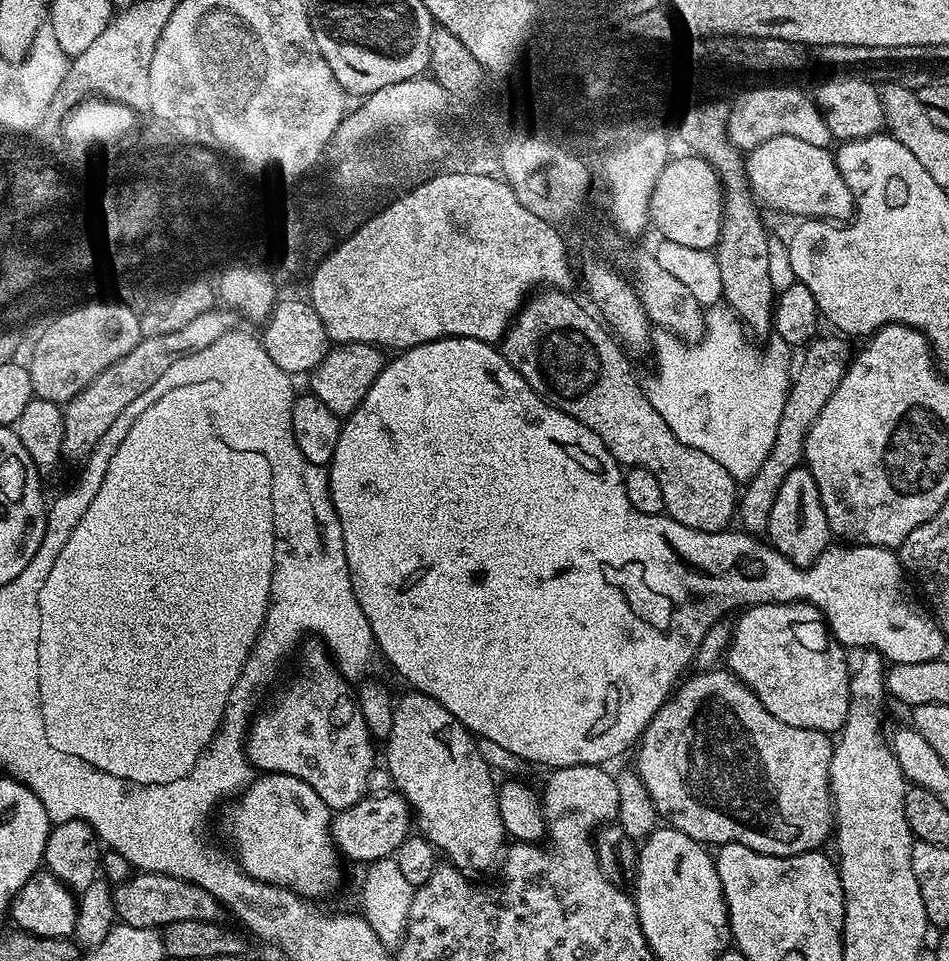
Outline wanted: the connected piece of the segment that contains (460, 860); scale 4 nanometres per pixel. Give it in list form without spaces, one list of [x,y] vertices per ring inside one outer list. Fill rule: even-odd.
[[[408,690],[394,707],[394,726],[382,756],[388,759],[388,772],[397,784],[393,785],[412,807],[419,831],[462,870],[495,865],[505,847],[506,833],[496,801],[498,786],[492,782],[494,774],[480,753],[481,745],[442,702],[424,692]]]

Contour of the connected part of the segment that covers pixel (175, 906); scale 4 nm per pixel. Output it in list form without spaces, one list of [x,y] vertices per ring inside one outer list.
[[[137,871],[120,883],[117,883],[112,889],[114,910],[116,911],[116,920],[122,924],[129,924],[135,928],[156,928],[166,924],[173,924],[179,920],[215,920],[221,919],[222,905],[220,901],[197,884],[189,884],[187,880],[171,876],[165,872],[142,872]]]

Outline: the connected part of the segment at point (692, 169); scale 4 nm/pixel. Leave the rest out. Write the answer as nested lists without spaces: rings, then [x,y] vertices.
[[[691,154],[683,155],[677,160],[676,157],[669,159],[655,173],[650,188],[648,219],[651,227],[656,227],[663,239],[679,242],[682,246],[712,250],[719,242],[721,217],[724,215],[720,178],[702,158]]]

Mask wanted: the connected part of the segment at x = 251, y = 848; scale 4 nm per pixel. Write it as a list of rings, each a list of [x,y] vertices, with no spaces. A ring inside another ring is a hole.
[[[270,772],[257,777],[241,794],[240,801],[224,816],[229,834],[236,839],[235,855],[241,868],[255,880],[289,888],[291,892],[297,892],[305,898],[316,898],[312,896],[324,896],[334,891],[340,884],[341,857],[332,834],[333,809],[328,808],[322,798],[318,798],[311,786],[290,774]]]

